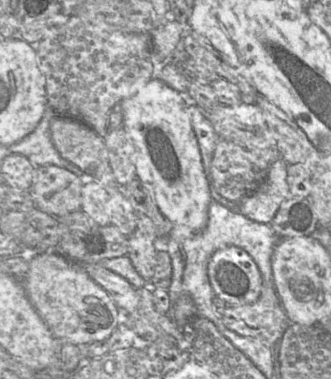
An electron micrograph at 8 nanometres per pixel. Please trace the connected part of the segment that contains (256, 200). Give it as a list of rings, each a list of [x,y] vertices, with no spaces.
[[[282,158],[275,160],[258,188],[237,203],[238,211],[255,222],[269,224],[280,204],[290,196],[287,168]]]

